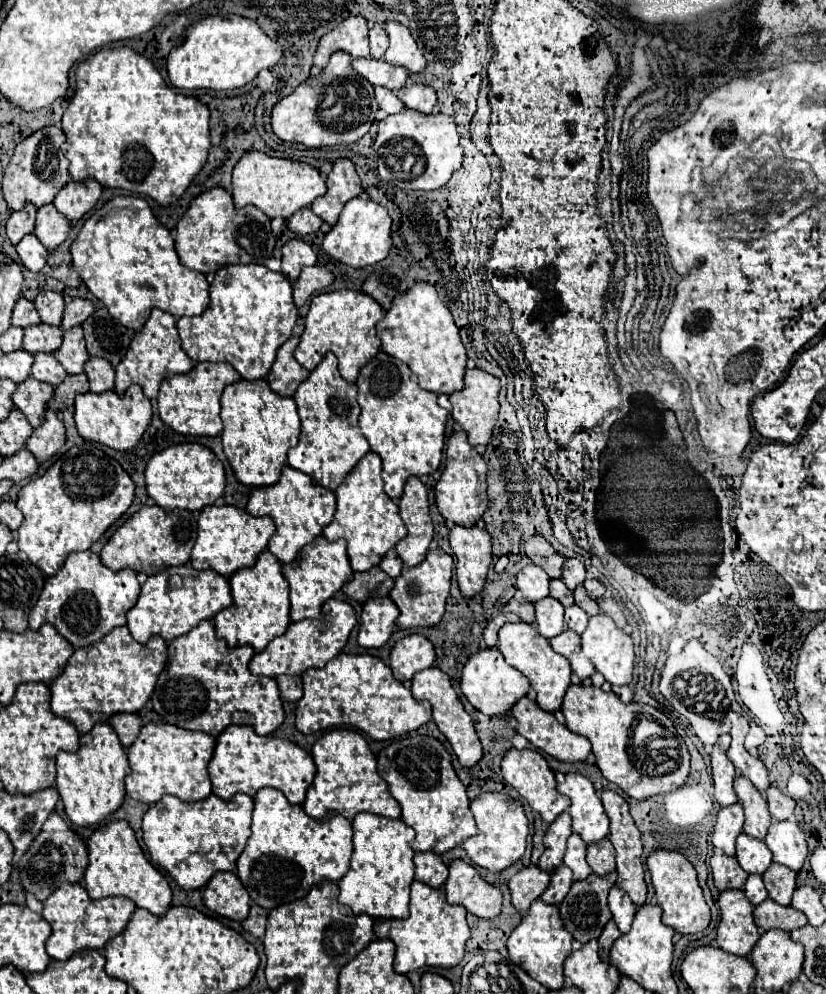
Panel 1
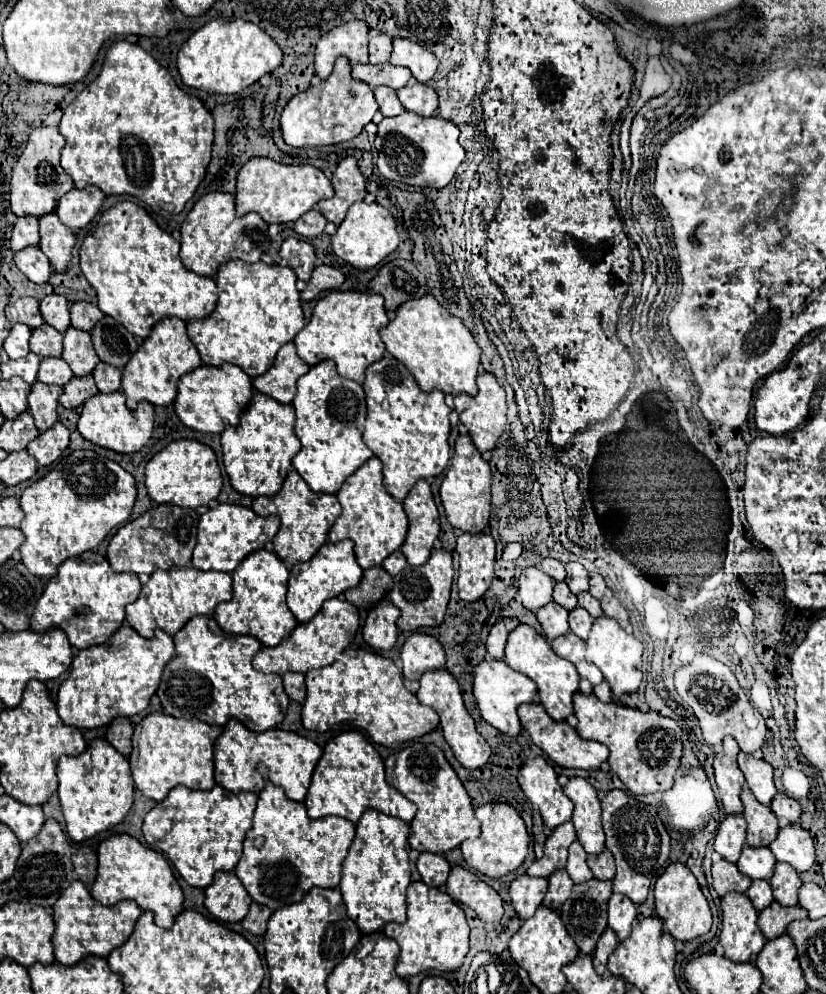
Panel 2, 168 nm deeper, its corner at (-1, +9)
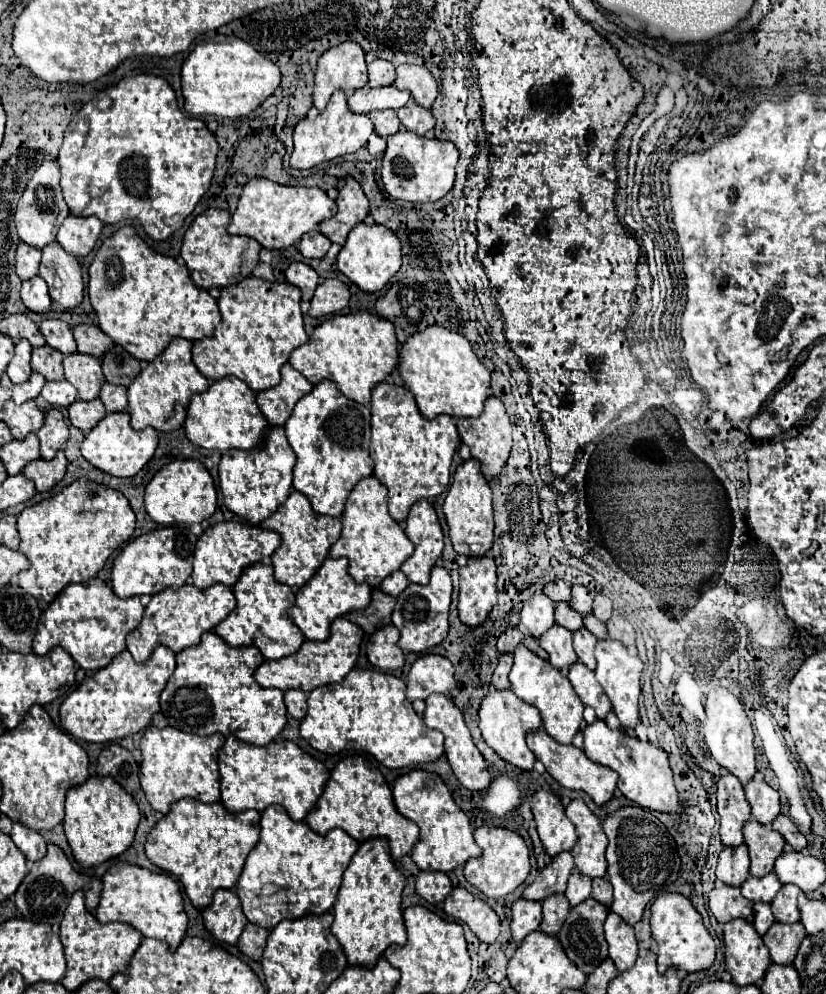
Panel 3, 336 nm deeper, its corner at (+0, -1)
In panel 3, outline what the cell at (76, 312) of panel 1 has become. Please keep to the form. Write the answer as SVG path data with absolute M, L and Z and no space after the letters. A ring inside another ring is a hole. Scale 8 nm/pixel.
M77 325L73 327L73 335L77 341L77 351L93 357L101 357L113 345L113 341L97 325Z

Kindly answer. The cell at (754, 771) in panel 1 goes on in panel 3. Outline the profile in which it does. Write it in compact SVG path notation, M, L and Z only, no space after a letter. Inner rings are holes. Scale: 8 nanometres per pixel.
M753 777L743 785L743 789L751 805L751 815L759 823L771 825L771 821L779 815L779 793L763 777Z

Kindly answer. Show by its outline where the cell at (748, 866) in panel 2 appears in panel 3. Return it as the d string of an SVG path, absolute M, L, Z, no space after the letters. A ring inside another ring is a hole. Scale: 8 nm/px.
M773 871L767 873L765 877L749 875L747 881L741 885L743 897L747 897L751 901L765 901L765 903L771 903L779 889L781 889L781 881L775 877Z

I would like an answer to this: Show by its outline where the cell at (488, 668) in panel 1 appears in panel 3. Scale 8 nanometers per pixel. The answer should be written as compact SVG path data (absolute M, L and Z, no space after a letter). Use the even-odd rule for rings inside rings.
M491 689L483 699L479 707L479 729L483 733L485 743L505 761L513 763L519 769L533 769L535 765L535 755L525 743L525 735L529 731L535 731L541 727L541 717L539 709L533 705L527 705L525 701L519 701L511 689Z

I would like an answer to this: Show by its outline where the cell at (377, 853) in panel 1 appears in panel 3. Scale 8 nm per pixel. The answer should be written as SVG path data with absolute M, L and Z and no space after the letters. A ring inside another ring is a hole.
M375 837L371 841L359 843L359 849L343 873L343 883L333 905L335 921L331 925L331 933L335 933L343 945L351 965L357 963L371 967L391 943L403 945L407 941L401 911L403 887L405 875L401 873L397 861L391 857L387 841L383 841L383 837Z

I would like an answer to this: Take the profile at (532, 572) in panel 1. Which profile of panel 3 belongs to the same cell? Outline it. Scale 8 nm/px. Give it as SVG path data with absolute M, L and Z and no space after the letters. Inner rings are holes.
M533 593L533 597L521 609L521 623L533 637L539 639L541 633L545 633L555 623L553 611L555 603L545 597L545 593Z

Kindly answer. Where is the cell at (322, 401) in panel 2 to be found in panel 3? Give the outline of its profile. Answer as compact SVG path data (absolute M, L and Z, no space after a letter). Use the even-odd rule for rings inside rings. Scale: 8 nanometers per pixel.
M321 381L313 387L311 393L301 397L291 413L291 417L285 423L285 433L287 441L293 447L297 455L297 463L293 469L293 487L307 495L311 501L313 511L339 517L343 513L343 505L351 489L363 479L373 473L373 459L369 457L369 437L371 437L371 427L369 427L371 411L369 407L351 401L343 393L339 393L339 387L333 381Z

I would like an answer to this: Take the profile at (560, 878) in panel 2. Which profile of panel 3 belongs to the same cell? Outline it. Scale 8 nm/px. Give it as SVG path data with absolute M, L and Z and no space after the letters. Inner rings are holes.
M557 893L555 897L547 897L547 901L543 901L541 929L549 935L557 935L569 909L571 909L571 905L563 893Z

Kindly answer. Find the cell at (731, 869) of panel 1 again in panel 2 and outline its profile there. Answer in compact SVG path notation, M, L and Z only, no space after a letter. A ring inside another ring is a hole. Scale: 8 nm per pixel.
M714 859L712 879L714 879L714 891L718 893L718 897L724 897L730 891L746 893L746 889L752 883L750 879L740 875L740 871L734 863L724 863L724 859Z

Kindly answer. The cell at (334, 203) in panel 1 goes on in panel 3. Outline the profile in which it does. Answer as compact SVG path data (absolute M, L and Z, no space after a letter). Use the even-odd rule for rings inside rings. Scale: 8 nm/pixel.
M345 177L343 187L339 189L339 197L337 197L337 215L323 221L323 225L319 225L319 231L329 237L333 243L343 245L347 239L347 233L365 219L365 215L369 213L369 201L361 189L361 185L353 179L353 177Z

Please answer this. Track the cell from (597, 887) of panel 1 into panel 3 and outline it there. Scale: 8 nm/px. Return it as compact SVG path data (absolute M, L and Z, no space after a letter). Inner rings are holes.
M589 897L569 911L569 917L557 935L567 957L587 975L607 959L607 941L603 937L607 913L607 905Z

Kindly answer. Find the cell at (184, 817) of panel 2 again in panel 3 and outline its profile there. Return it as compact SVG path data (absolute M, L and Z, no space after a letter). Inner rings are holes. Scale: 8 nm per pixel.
M191 797L179 799L171 811L149 831L145 841L147 859L177 877L187 897L199 909L207 907L217 889L233 889L243 869L247 853L259 839L259 819L255 811L227 813L223 805L203 803Z

